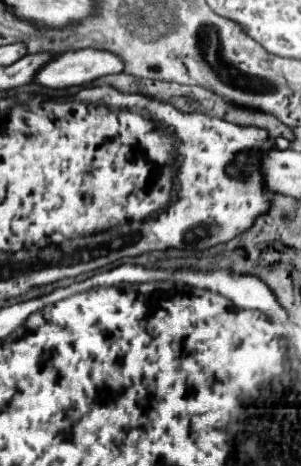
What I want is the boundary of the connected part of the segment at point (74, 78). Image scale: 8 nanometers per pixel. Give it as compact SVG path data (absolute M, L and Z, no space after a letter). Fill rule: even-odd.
M80 49L74 53L62 53L48 61L34 75L32 83L48 89L68 89L74 85L92 83L98 77L120 73L122 61L108 51Z

